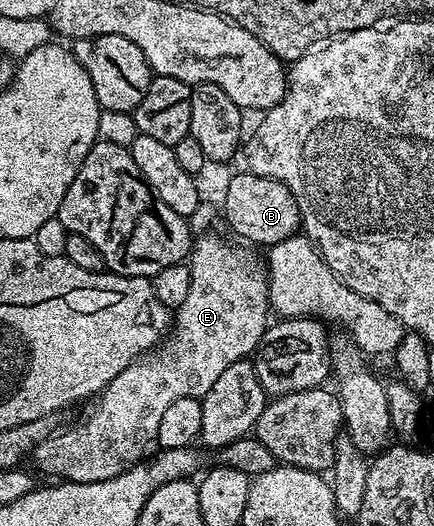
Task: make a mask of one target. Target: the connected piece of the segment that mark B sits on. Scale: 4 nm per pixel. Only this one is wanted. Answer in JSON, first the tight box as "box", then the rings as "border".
{"box":[224,171,301,247],"border":[[[251,171],[243,172],[234,174],[224,189],[224,217],[229,227],[241,237],[239,240],[271,247],[296,235],[301,224],[294,195],[290,195],[290,191],[280,181]]]}

